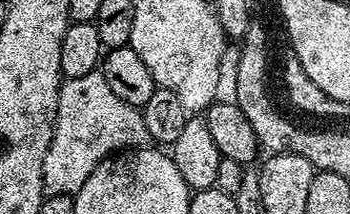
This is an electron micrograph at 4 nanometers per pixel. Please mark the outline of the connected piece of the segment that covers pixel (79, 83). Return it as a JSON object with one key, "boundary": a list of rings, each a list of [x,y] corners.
{"boundary":[[[99,69],[86,76],[64,78],[58,92],[56,123],[50,148],[46,148],[46,160],[42,160],[45,191],[49,195],[75,196],[82,184],[90,180],[90,172],[98,168],[102,159],[148,141],[143,113],[120,99],[110,89],[110,84],[106,84],[106,76]]]}

